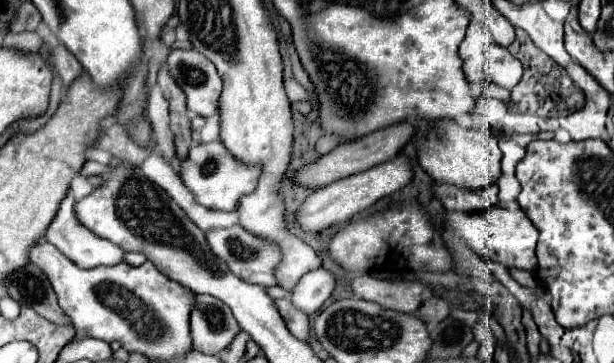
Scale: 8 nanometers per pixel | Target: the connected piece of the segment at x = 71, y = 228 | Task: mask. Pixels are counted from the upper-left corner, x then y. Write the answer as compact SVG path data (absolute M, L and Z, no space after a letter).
M68 192L68 196L62 200L60 204L60 210L56 214L56 218L52 220L50 228L46 230L46 236L44 240L54 244L66 258L70 258L72 262L76 262L78 266L82 268L96 268L96 266L116 266L116 264L122 264L124 262L124 256L126 252L120 250L118 246L114 246L112 242L106 242L98 236L94 236L90 230L86 230L74 216L74 198L72 198L72 192Z

